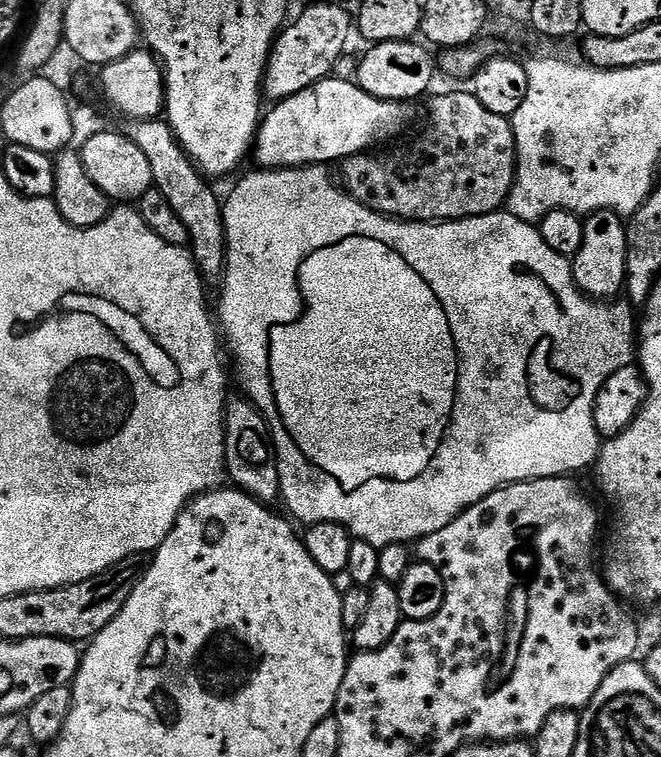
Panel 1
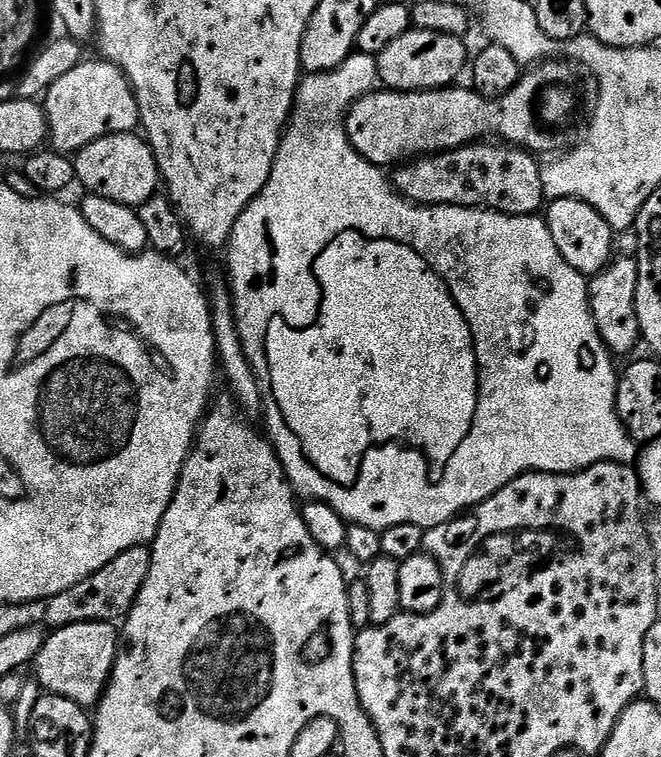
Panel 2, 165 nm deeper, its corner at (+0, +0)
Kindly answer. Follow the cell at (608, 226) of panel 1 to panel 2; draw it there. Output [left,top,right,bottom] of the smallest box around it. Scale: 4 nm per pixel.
[588,255,641,357]

